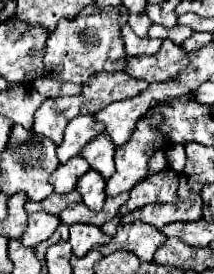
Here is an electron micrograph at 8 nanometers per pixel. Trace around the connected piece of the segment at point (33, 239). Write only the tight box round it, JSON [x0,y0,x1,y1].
[22,213,60,247]

